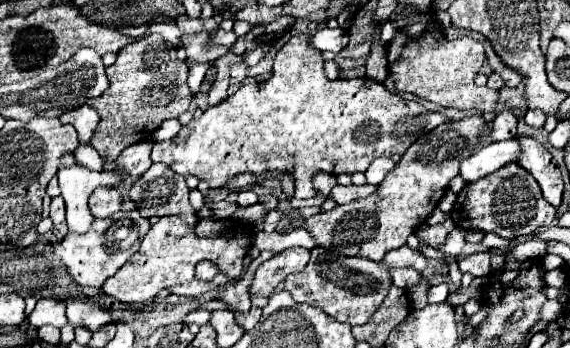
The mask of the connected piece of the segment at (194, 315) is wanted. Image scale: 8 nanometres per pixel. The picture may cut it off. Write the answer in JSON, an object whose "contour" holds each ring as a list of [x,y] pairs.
{"contour":[[[205,309],[193,311],[183,319],[183,325],[187,325],[187,327],[189,327],[189,325],[205,325],[209,322],[210,316],[211,311]]]}

